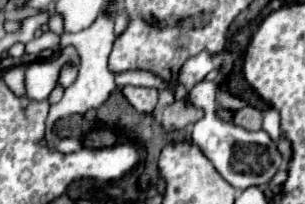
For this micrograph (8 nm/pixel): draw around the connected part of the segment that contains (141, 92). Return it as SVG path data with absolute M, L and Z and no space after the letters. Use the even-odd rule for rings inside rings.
M126 85L126 87L122 89L122 93L124 93L124 97L128 99L128 103L130 103L136 111L154 113L156 107L158 107L158 89Z

